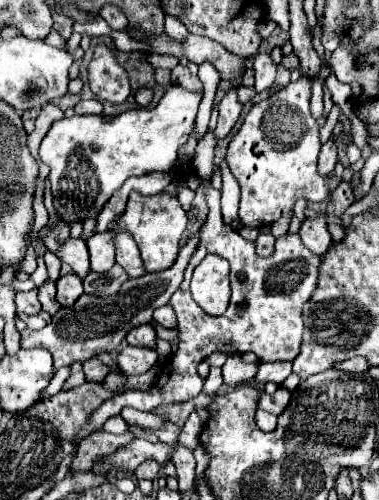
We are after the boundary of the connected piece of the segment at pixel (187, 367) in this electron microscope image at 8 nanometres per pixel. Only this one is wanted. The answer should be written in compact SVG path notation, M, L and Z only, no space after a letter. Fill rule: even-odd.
M203 180L207 184L205 198L209 204L209 216L207 222L201 226L201 242L185 270L185 280L181 288L173 294L171 306L177 314L177 332L179 332L179 344L177 352L169 358L158 376L155 384L145 390L133 390L117 394L101 408L89 416L89 424L77 436L73 438L73 444L79 444L85 436L101 430L105 420L109 416L115 416L121 412L123 406L131 406L137 410L153 410L161 404L177 404L185 402L189 398L195 398L201 388L203 380L197 374L197 366L215 350L233 350L233 354L245 354L253 352L259 362L277 362L277 360L293 360L299 354L299 344L303 336L303 318L301 310L303 304L309 300L309 296L315 290L317 284L317 268L321 262L321 256L311 254L297 234L285 234L275 242L275 250L269 258L263 258L255 252L255 242L245 240L237 230L227 226L221 218L221 206L219 206L219 190L211 186L209 180ZM207 254L219 254L231 262L231 302L225 314L221 316L209 316L205 314L199 304L195 304L193 298L189 298L189 282L193 268L207 256Z

